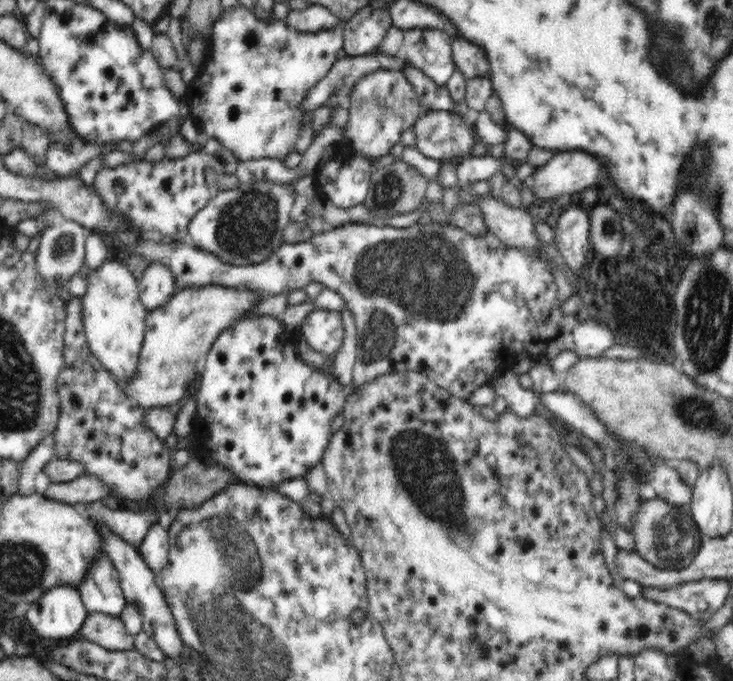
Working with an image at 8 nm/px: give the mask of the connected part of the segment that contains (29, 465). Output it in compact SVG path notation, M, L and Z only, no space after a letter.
M50 439L42 440L38 446L28 453L28 456L24 458L20 465L19 481L18 481L18 493L19 494L35 494L36 476L40 474L40 471L46 466L48 461L55 458L55 444Z

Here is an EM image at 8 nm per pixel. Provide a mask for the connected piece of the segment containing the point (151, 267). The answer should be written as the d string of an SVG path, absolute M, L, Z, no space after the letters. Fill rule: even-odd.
M152 261L138 278L138 294L146 312L163 307L176 291L176 281L166 265Z

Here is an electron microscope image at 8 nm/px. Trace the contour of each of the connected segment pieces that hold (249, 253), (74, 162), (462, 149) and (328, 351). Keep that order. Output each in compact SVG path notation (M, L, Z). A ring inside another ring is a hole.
M313 139L301 156L296 180L284 184L257 180L240 183L239 188L219 191L190 221L188 234L194 246L214 253L220 260L232 265L254 265L266 260L282 244L282 232L291 222L290 209L297 196L294 188L297 180L314 175L326 161L326 156L322 156L322 140Z
M52 142L46 152L45 166L57 174L58 177L66 177L72 172L76 172L80 167L85 165L90 159L100 153L100 147L97 143L93 146L86 145L76 150L68 151L62 146Z
M442 109L421 111L413 129L418 151L439 161L463 161L478 141L474 125L470 126L459 114Z
M316 307L305 316L298 333L317 353L334 356L344 342L342 313Z

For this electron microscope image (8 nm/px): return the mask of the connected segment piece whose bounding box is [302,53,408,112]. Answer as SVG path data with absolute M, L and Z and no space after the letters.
M401 53L396 56L372 54L350 57L346 55L344 59L337 59L330 73L308 92L308 96L302 100L302 110L315 111L318 107L324 106L331 96L338 95L338 92L352 92L356 82L368 74L378 70L404 72L406 66L408 66L408 60L405 60Z

